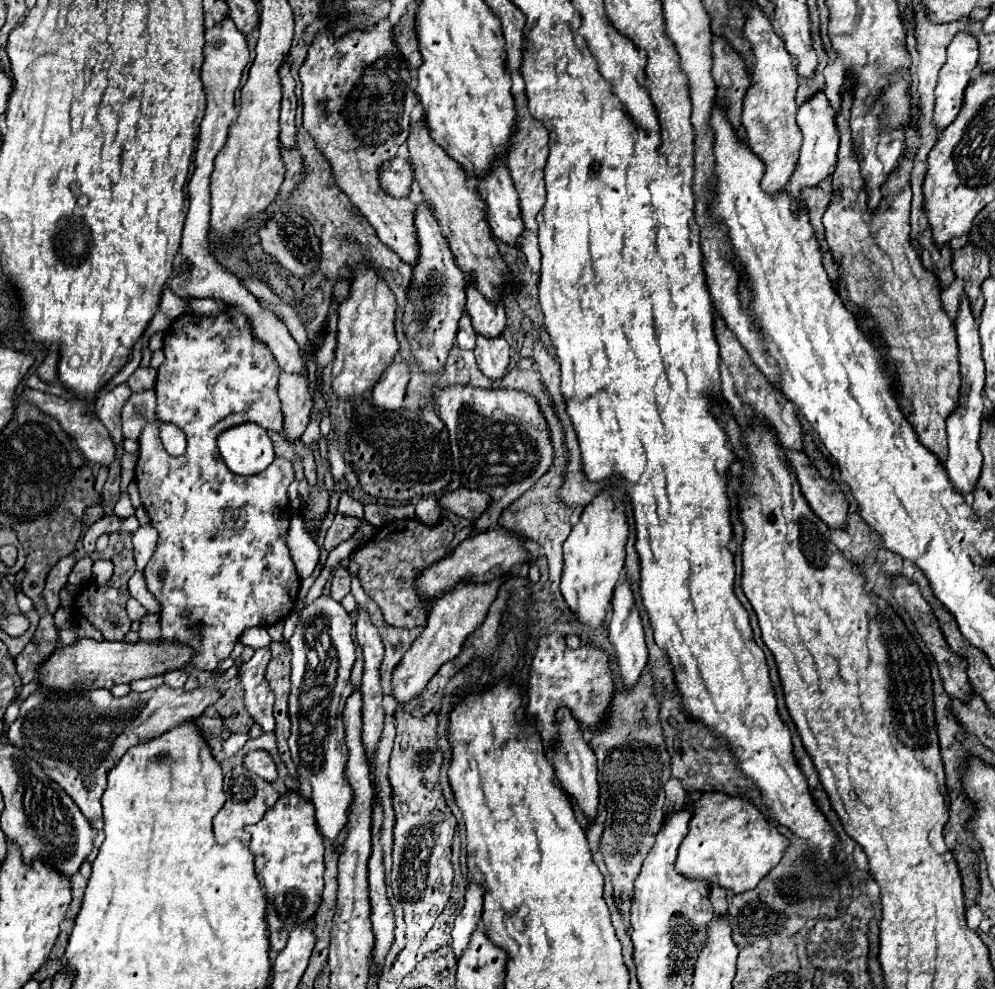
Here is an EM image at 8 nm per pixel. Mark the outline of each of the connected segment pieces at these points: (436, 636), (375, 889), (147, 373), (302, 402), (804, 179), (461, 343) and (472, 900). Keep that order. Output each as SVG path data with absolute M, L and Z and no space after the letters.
M494 579L484 585L474 585L474 583L460 583L452 593L446 593L438 597L428 613L428 623L420 637L412 643L412 647L406 651L402 661L396 665L392 673L392 695L394 699L404 705L412 701L418 693L424 691L428 681L434 677L434 673L450 659L454 659L460 653L462 643L466 637L480 627L484 621L490 603L496 597L496 591L500 587L500 579Z
M374 805L372 813L372 857L368 861L368 881L370 881L370 905L372 905L372 931L376 937L376 949L374 949L374 961L378 965L378 971L384 963L384 957L392 945L394 939L394 915L392 907L386 897L386 885L384 885L384 867L382 867L382 847L378 841L382 821L382 809L380 805Z
M138 367L132 375L130 375L130 379L126 381L128 383L128 387L132 389L132 391L142 391L142 389L150 389L150 387L154 387L154 383L156 383L156 369L152 369L152 367Z
M280 373L278 395L282 401L284 427L288 437L300 437L308 425L310 409L312 409L312 393L310 393L310 375L304 373Z
M824 91L814 93L814 97L810 97L808 101L804 101L798 107L798 117L796 117L800 131L802 131L802 149L800 149L800 159L798 159L798 167L792 175L792 185L788 187L792 191L792 197L800 197L802 187L812 187L822 183L828 173L834 169L836 165L836 153L838 153L838 141L840 141L840 133L836 127L836 111L830 107L830 101L826 97Z
M464 313L462 319L460 319L460 327L458 327L458 347L460 349L466 349L466 351L472 351L476 347L476 331L472 329L472 323L470 323L470 315Z
M470 883L466 889L466 905L458 913L458 917L454 921L454 929L452 929L452 949L454 949L456 959L462 957L464 949L468 947L472 933L476 931L476 925L482 917L482 893L484 893L484 889L476 883Z

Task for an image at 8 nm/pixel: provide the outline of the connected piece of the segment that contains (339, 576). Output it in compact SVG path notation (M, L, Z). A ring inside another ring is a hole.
M338 569L334 573L334 579L332 579L332 591L330 591L330 597L334 601L342 601L342 597L350 593L350 573L344 571L344 569Z

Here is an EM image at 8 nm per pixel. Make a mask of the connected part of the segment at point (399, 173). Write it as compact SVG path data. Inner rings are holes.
M394 157L380 167L380 185L390 197L408 197L412 185L412 167L406 159Z

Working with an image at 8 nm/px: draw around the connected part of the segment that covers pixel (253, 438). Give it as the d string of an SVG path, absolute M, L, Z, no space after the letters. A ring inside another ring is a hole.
M242 423L222 431L218 449L228 469L244 477L264 471L274 461L268 431L256 423Z

